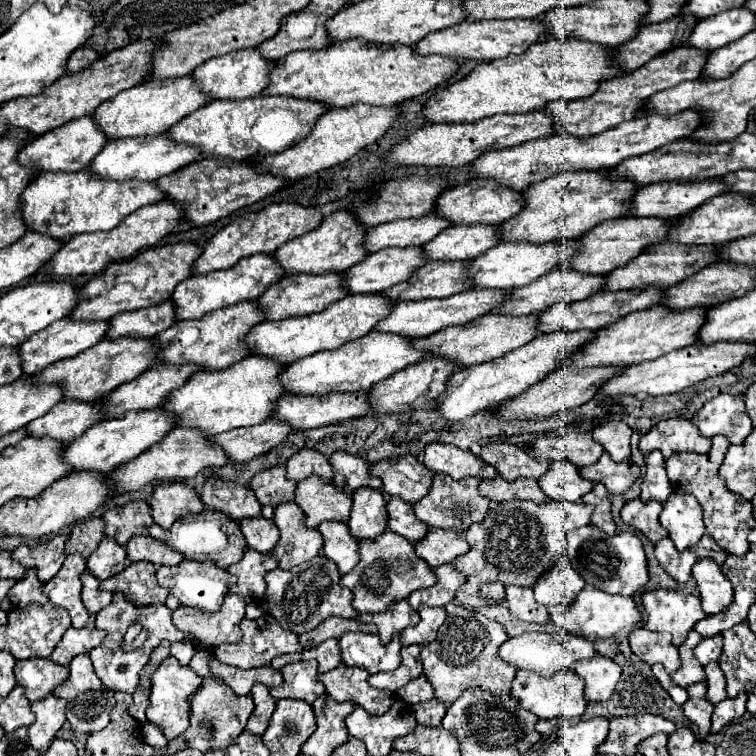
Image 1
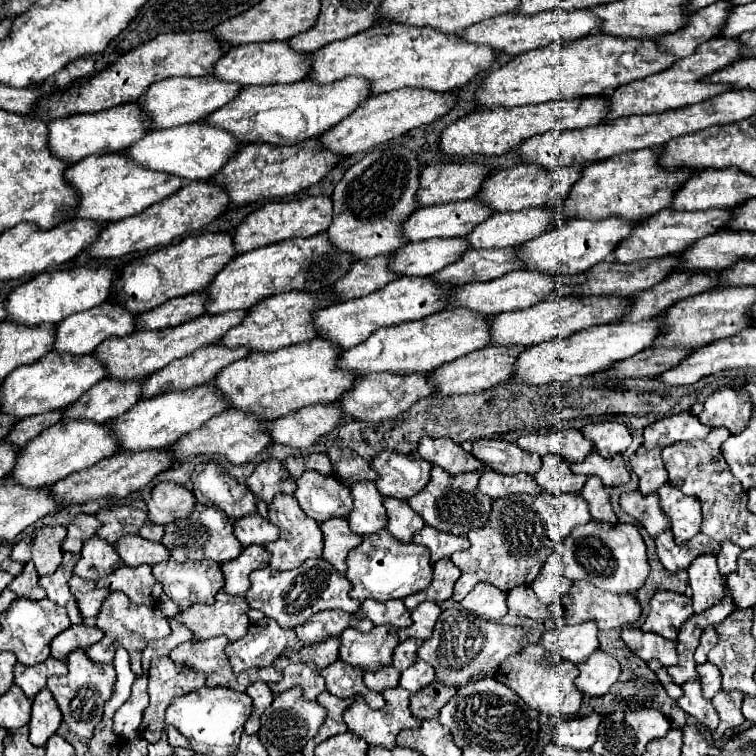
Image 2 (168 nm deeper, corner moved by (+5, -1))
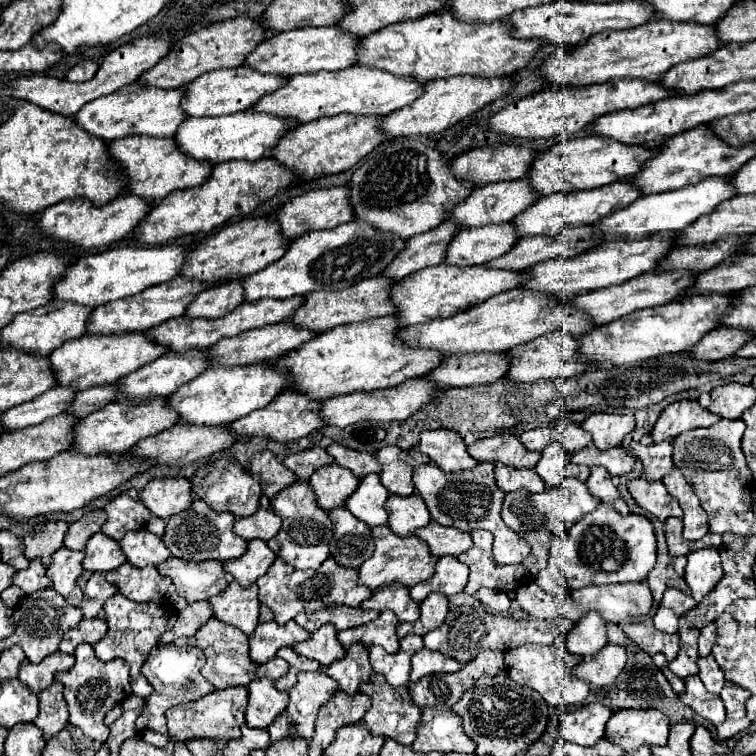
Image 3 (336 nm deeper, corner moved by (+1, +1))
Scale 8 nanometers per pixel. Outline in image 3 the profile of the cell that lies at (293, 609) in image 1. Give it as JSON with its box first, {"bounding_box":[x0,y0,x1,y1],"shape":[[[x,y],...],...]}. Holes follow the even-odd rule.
{"bounding_box":[257,556,373,624],"shape":[[[331,556],[317,570],[297,570],[277,558],[271,564],[271,568],[257,578],[257,586],[259,586],[261,604],[271,608],[277,624],[285,624],[293,620],[299,612],[321,612],[335,604],[359,606],[363,600],[367,600],[373,594],[359,584],[357,570],[339,566]]]}

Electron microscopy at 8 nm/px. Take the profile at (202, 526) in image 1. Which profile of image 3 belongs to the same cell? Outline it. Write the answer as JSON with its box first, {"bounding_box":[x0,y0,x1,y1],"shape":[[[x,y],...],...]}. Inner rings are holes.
{"bounding_box":[163,500,247,562],"shape":[[[195,500],[191,510],[185,510],[181,514],[173,514],[169,518],[165,534],[163,534],[163,542],[175,558],[193,560],[193,562],[209,560],[209,558],[215,558],[215,560],[221,560],[221,562],[235,560],[235,558],[245,554],[247,542],[233,534],[233,522],[235,522],[233,514],[215,512],[203,500]]]}

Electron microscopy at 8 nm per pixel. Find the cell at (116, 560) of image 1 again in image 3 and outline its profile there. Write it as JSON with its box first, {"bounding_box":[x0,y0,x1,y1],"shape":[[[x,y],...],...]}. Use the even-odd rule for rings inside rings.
{"bounding_box":[83,532,127,572],"shape":[[[99,532],[87,540],[83,570],[109,572],[109,570],[113,570],[125,562],[127,562],[127,558],[125,558],[119,542],[111,540],[103,532]]]}

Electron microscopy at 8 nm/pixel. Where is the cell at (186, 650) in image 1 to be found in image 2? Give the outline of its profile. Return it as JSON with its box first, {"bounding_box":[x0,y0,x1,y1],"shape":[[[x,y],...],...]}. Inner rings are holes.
{"bounding_box":[169,636,283,692],"shape":[[[217,636],[217,638],[209,638],[209,640],[191,640],[191,642],[185,642],[177,648],[173,648],[173,652],[169,654],[175,662],[183,664],[183,666],[189,666],[189,668],[195,668],[199,672],[203,672],[207,676],[207,686],[215,688],[215,686],[223,686],[223,688],[233,688],[233,690],[239,690],[239,692],[245,692],[247,686],[251,684],[253,678],[259,678],[263,682],[279,682],[279,678],[283,678],[283,674],[279,670],[275,670],[273,666],[267,666],[267,668],[257,668],[257,670],[251,670],[251,672],[243,672],[239,676],[233,674],[231,670],[231,664],[227,660],[227,648],[229,640],[223,638],[223,636]]]}

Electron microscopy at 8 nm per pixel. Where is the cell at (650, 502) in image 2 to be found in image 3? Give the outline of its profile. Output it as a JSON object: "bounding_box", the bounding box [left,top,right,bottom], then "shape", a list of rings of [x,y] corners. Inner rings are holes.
{"bounding_box":[627,478,683,524],"shape":[[[637,478],[637,480],[629,480],[627,488],[629,488],[629,494],[635,498],[635,502],[639,504],[639,508],[643,508],[647,514],[655,516],[661,524],[665,524],[665,520],[669,516],[681,518],[683,512],[681,512],[677,500],[673,496],[669,496],[669,492],[665,490],[665,486],[661,482],[647,484],[647,480]]]}

